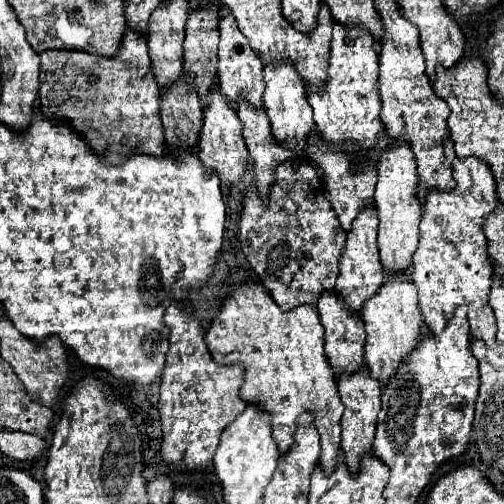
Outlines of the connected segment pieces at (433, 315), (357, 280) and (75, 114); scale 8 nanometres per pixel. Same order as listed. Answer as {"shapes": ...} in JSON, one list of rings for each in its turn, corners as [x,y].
{"shapes":[[[[450,135],[444,139],[446,159],[452,163],[452,177],[456,187],[450,191],[428,191],[424,197],[424,213],[420,221],[420,241],[414,253],[412,281],[418,287],[418,307],[428,329],[438,335],[458,305],[468,307],[470,335],[484,339],[488,347],[494,345],[496,321],[486,315],[488,293],[492,283],[492,263],[488,257],[488,241],[484,237],[484,219],[496,207],[496,183],[488,163],[478,157],[456,157]]],[[[366,205],[356,215],[356,221],[352,221],[352,229],[346,233],[346,245],[340,257],[340,275],[336,281],[336,291],[344,297],[344,301],[348,301],[352,311],[360,311],[364,301],[372,297],[378,291],[378,287],[384,283],[384,267],[378,255],[376,229],[378,229],[376,209],[372,205]]],[[[126,27],[122,43],[114,57],[96,57],[84,51],[68,51],[68,49],[52,49],[40,53],[40,109],[46,117],[60,115],[68,119],[70,125],[86,137],[86,141],[98,153],[106,153],[108,161],[118,163],[134,153],[160,155],[164,151],[164,133],[160,121],[160,87],[152,73],[152,61],[148,55],[146,35],[132,31]]]]}

